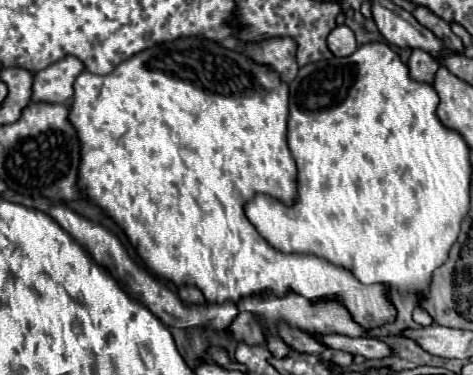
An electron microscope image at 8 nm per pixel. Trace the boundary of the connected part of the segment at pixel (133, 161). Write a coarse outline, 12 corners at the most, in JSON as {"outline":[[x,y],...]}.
{"outline":[[198,36],[74,82],[80,190],[206,302],[396,320],[386,284],[284,254],[288,84]]}

